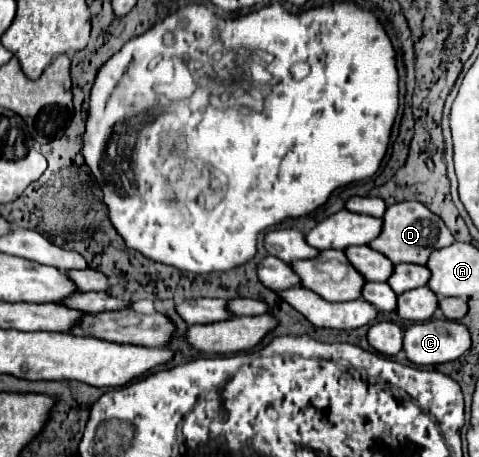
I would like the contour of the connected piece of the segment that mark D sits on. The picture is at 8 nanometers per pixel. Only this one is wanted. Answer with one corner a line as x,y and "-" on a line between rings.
398,202
386,208
386,214
382,216
382,232
378,238
374,238
368,246
372,250
378,250
386,258
390,258
394,264
398,262
412,262
412,264
426,264
430,252
436,248
450,246
454,242
452,232
446,228
446,224
440,220
440,216
432,214
424,204
420,202

